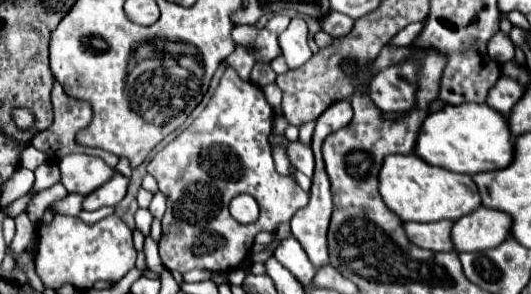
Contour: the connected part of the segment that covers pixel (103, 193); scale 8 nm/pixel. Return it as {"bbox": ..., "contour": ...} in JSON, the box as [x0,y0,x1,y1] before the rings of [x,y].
{"bbox":[82,173,128,211],"contour":[[[116,173],[108,183],[104,183],[102,187],[98,187],[96,191],[92,191],[90,195],[84,197],[82,209],[84,211],[96,211],[96,209],[106,207],[106,205],[112,207],[124,199],[126,187],[128,187],[128,179],[122,177],[120,173]]]}

